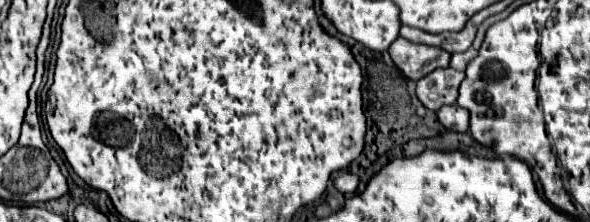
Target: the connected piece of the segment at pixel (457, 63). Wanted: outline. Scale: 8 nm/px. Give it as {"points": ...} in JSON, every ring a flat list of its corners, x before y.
{"points":[[470,48,470,50,462,52,462,54,452,54,450,68,454,68,454,70,460,70,460,72,462,72,462,70,466,68,466,64,468,64,474,56,478,56,478,50,474,50,474,48]]}

